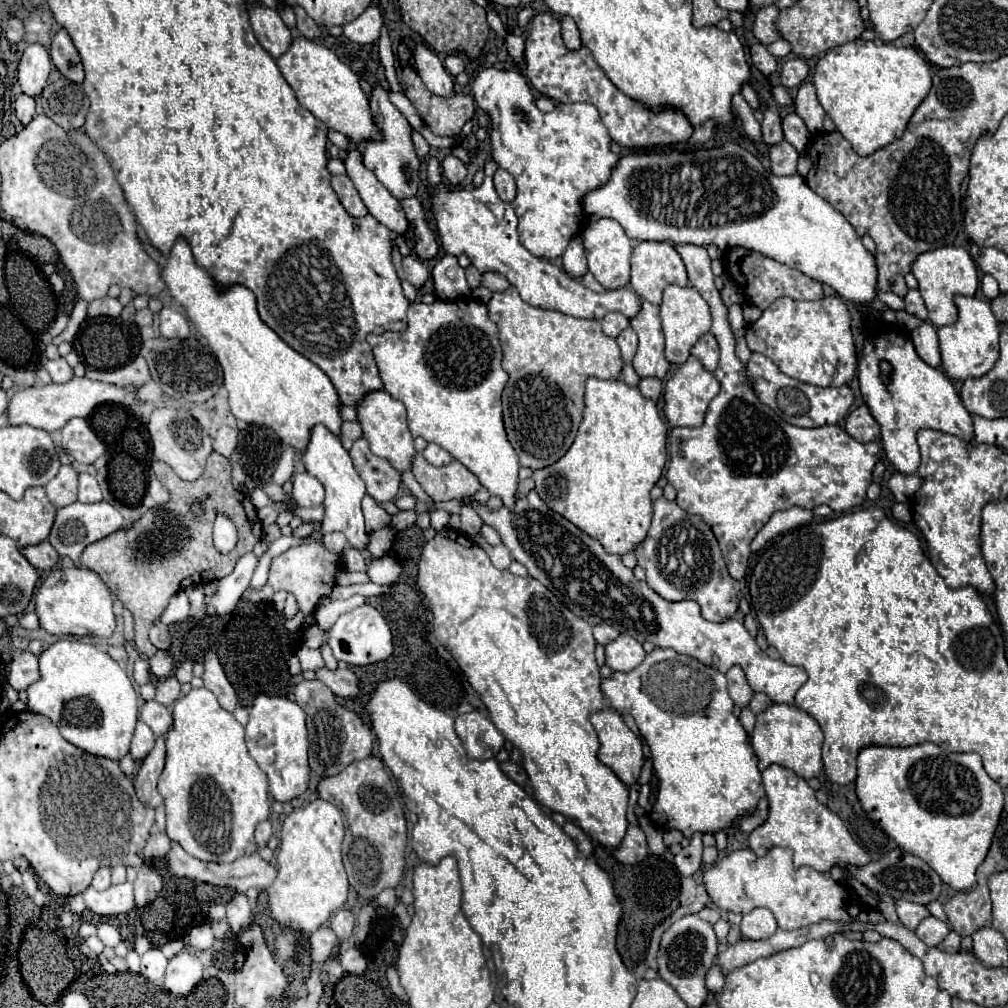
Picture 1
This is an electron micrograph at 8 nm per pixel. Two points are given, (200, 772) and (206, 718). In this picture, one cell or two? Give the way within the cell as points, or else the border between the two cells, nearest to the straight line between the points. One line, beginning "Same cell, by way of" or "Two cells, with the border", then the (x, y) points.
Same cell, by way of (193, 765)

